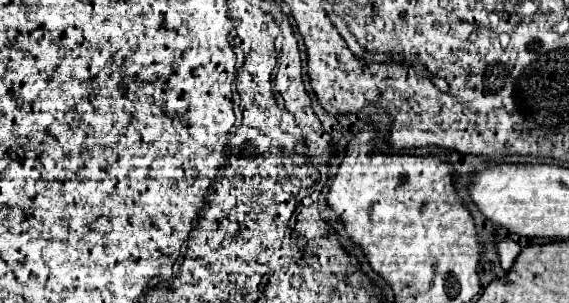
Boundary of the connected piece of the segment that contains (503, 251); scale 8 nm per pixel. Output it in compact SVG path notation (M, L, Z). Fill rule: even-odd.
M511 239L497 243L497 253L499 253L501 265L503 265L505 271L511 269L511 263L515 261L515 255L519 253L519 249L521 249L521 245L517 241L511 241Z

